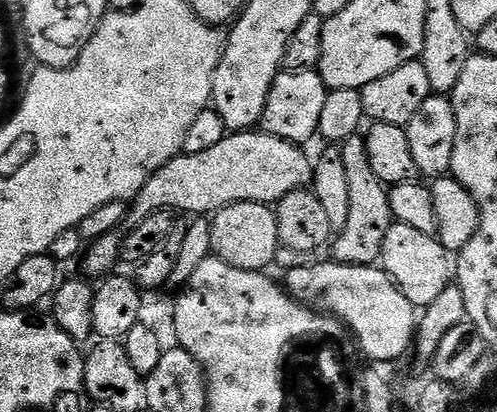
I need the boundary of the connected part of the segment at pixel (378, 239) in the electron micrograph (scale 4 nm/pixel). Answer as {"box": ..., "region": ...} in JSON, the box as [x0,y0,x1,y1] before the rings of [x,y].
{"box":[334,134,393,267],"region":[[[362,134],[353,136],[341,144],[345,173],[349,176],[349,217],[345,221],[345,229],[341,229],[334,236],[334,262],[348,263],[358,267],[369,267],[380,262],[385,235],[389,233],[393,222],[389,209],[389,187],[373,173],[373,165],[369,165],[367,141]]]}

